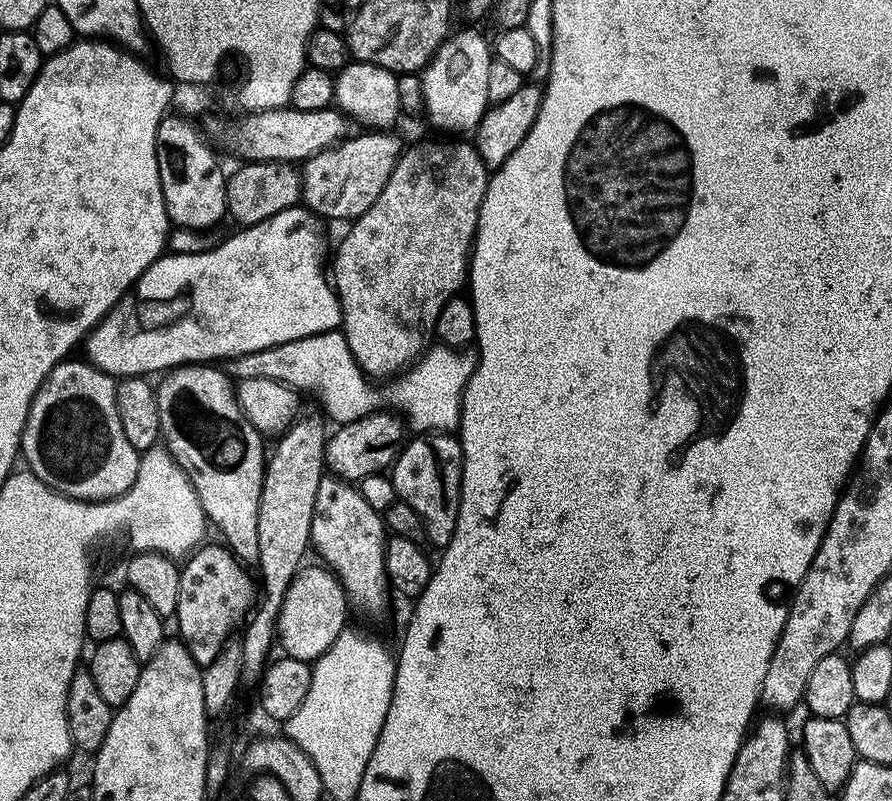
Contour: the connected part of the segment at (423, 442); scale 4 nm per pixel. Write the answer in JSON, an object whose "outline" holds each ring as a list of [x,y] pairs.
{"outline":[[[420,434],[415,438],[417,440],[412,445],[409,443],[397,455],[395,465],[390,472],[397,497],[403,503],[405,500],[420,515],[419,523],[422,526],[434,524],[438,516],[446,518],[444,514],[459,518],[460,499],[464,493],[464,468],[444,468],[438,446],[434,442],[434,434]]]}

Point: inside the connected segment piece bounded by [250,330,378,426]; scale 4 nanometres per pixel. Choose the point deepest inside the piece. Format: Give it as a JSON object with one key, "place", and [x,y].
{"place":[325,364]}

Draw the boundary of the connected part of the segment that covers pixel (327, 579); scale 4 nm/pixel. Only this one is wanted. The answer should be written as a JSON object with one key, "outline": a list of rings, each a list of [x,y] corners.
{"outline":[[[324,566],[319,567],[305,567],[296,573],[296,581],[284,599],[278,625],[278,644],[284,647],[283,655],[287,659],[301,660],[307,664],[319,662],[349,627],[349,593],[335,572]]]}

